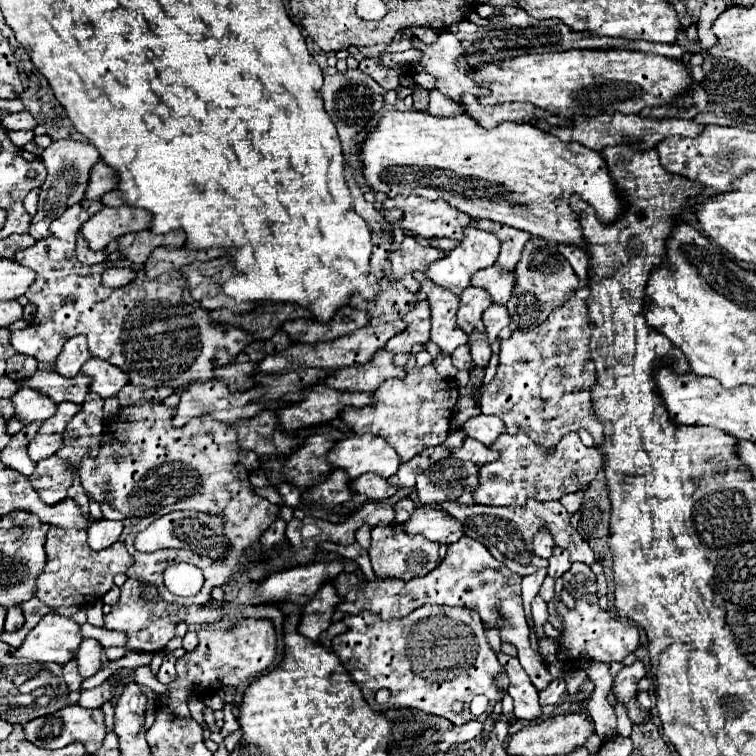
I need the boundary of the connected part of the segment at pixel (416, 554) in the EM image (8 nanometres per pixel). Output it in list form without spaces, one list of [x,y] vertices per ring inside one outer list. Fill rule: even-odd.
[[[378,524],[372,528],[372,546],[368,550],[370,562],[374,568],[374,574],[378,578],[400,578],[400,580],[412,580],[418,576],[426,576],[438,566],[438,546],[436,542],[426,540],[424,536],[408,536],[402,532],[402,528],[392,524]]]

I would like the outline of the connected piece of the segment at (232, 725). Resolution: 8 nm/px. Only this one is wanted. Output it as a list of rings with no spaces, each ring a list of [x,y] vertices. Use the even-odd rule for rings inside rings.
[[[229,704],[223,708],[224,712],[224,726],[221,729],[221,734],[223,737],[228,736],[232,732],[239,729],[239,722],[236,720],[236,716],[234,714],[235,708],[232,704]]]

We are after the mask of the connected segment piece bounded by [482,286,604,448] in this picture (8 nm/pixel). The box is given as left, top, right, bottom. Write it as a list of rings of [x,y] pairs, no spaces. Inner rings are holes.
[[[582,286],[568,304],[556,308],[542,324],[532,328],[530,332],[514,330],[510,338],[500,340],[500,364],[498,372],[492,378],[492,384],[482,386],[482,412],[498,416],[510,434],[524,428],[524,432],[540,446],[552,448],[560,442],[560,438],[568,432],[578,432],[580,428],[586,428],[596,446],[602,444],[602,432],[604,426],[598,424],[592,406],[590,406],[590,392],[596,384],[596,370],[590,360],[590,320],[588,320],[588,306],[586,296],[590,294],[588,286]]]

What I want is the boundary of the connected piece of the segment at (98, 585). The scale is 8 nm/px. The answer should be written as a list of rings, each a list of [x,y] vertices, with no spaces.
[[[50,526],[48,538],[46,538],[46,568],[38,576],[36,592],[34,596],[40,598],[50,608],[60,606],[86,606],[90,602],[100,600],[110,588],[112,580],[118,572],[126,572],[126,568],[132,564],[132,556],[124,548],[124,542],[116,542],[100,552],[94,552],[88,548],[87,531],[76,530],[68,532],[68,528],[56,528]]]

